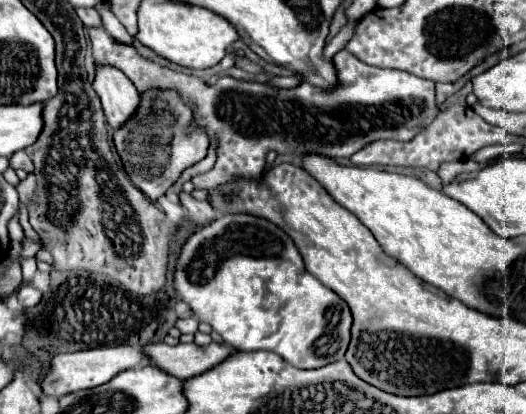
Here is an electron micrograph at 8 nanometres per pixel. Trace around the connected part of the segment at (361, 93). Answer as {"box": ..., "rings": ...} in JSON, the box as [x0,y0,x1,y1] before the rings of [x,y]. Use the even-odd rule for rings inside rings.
{"box":[88,28,440,188],"rings":[[[90,28],[88,30],[92,40],[92,56],[94,64],[98,66],[114,66],[120,68],[132,84],[138,88],[138,92],[146,92],[146,88],[162,88],[162,90],[176,90],[184,104],[188,104],[194,112],[196,124],[206,132],[210,142],[216,142],[216,164],[210,172],[198,174],[192,178],[192,184],[196,188],[218,188],[224,184],[230,184],[232,180],[248,180],[248,178],[260,178],[266,166],[266,154],[270,150],[278,154],[320,154],[326,158],[350,158],[354,152],[364,148],[368,142],[376,140],[412,140],[424,126],[428,126],[436,114],[440,112],[434,100],[434,82],[426,78],[418,78],[414,74],[402,72],[402,70],[382,70],[376,66],[368,66],[356,56],[352,56],[348,50],[342,50],[334,56],[334,68],[336,68],[336,86],[330,90],[316,88],[308,82],[302,82],[296,88],[276,88],[270,84],[260,82],[246,82],[236,80],[232,76],[218,78],[216,84],[206,84],[198,76],[172,72],[166,66],[160,66],[156,62],[146,60],[140,56],[132,46],[126,46],[122,42],[116,42],[104,28]]]}

